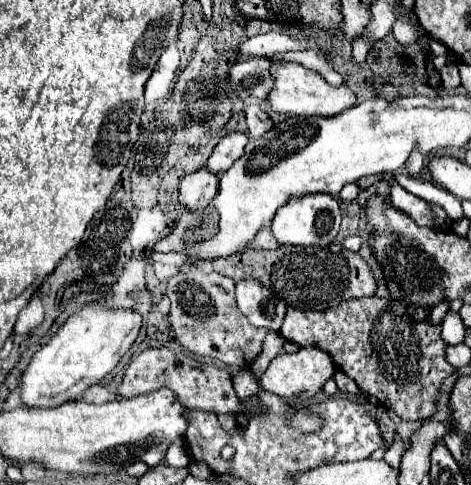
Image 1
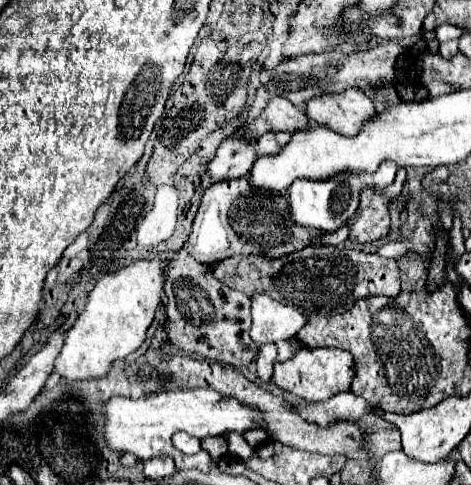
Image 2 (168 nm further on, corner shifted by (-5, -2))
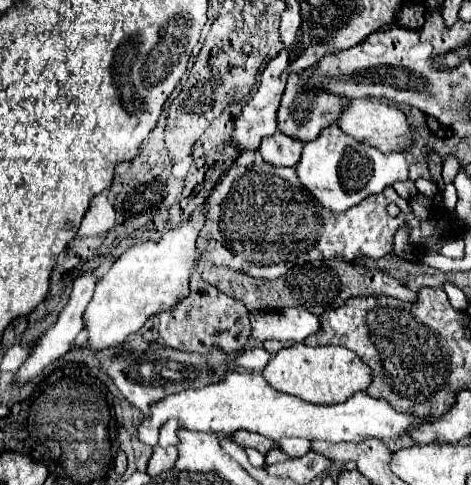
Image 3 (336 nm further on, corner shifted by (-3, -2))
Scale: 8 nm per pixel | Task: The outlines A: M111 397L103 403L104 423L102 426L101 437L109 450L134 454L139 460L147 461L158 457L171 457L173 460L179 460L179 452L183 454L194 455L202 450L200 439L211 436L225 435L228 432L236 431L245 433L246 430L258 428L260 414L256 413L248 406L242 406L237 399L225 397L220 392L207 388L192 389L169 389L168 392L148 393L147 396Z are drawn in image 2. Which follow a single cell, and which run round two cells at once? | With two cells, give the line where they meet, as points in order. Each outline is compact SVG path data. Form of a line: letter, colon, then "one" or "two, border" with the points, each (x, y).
A: two, border (199, 439), (184, 430), (178, 430), (171, 437), (171, 444), (176, 450)

